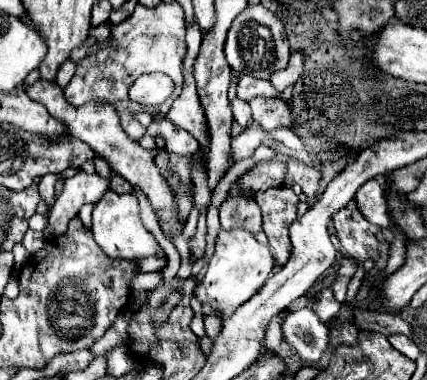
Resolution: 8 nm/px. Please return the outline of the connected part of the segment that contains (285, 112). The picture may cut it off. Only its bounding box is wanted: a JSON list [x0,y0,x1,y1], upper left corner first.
[249,98,291,130]

